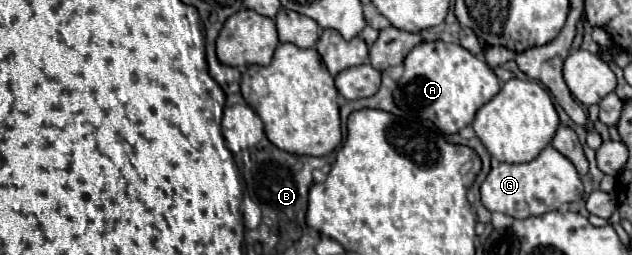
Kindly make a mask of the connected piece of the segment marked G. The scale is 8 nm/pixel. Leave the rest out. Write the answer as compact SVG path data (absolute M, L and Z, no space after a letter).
M551 144L531 162L523 164L499 164L489 172L481 184L481 202L491 212L503 212L513 218L539 216L551 210L559 210L563 204L579 202L583 198L583 182L573 162L565 158Z

